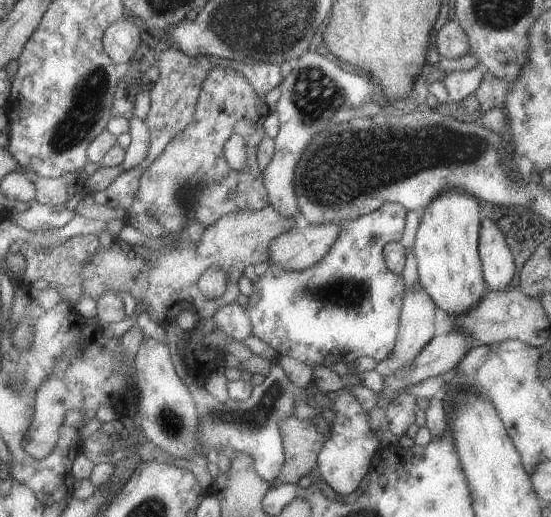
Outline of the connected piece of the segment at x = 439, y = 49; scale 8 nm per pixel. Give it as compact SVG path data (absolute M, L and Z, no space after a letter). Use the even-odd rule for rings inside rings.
M456 19L448 21L438 29L434 43L436 53L447 59L459 59L469 54L468 38Z

